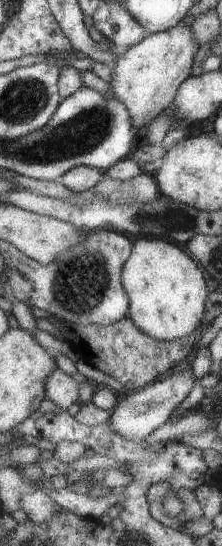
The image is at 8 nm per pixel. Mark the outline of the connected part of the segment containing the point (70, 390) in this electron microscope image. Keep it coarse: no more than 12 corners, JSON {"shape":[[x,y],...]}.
{"shape":[[57,368],[47,379],[47,399],[61,409],[79,403],[80,378]]}

